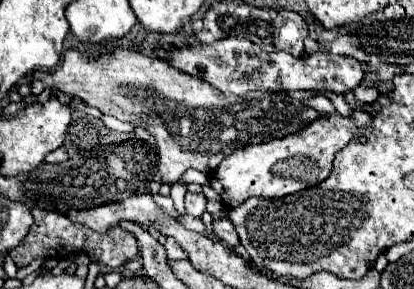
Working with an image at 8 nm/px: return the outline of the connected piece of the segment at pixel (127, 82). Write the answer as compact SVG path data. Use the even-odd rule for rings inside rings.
M69 48L61 64L49 70L33 72L29 86L33 96L39 96L45 88L51 88L71 98L77 96L117 120L145 128L157 138L159 174L165 184L177 182L189 168L211 172L237 148L283 138L299 132L317 116L323 116L305 108L301 100L295 100L285 92L257 90L247 92L245 96L217 92L217 88L171 68L161 58L149 58L121 48L113 48L109 58L107 54L87 56L77 48Z

